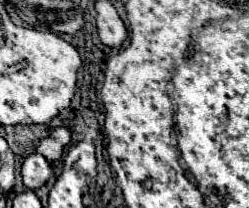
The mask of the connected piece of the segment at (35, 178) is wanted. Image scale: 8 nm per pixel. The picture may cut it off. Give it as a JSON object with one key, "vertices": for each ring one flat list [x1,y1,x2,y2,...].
{"vertices":[[35,152,35,154,25,158,25,162,21,166,21,176,23,176,23,184,27,188,37,190,37,188,41,188,53,176,51,162,43,154]]}

